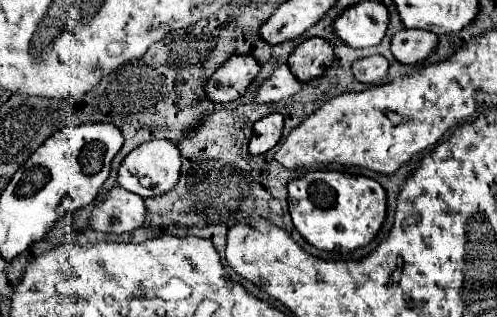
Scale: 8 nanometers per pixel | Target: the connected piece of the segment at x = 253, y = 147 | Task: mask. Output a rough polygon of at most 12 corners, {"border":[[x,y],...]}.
{"border":[[277,112],[253,124],[249,154],[265,154],[281,138]]}

